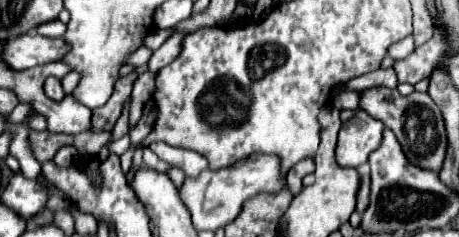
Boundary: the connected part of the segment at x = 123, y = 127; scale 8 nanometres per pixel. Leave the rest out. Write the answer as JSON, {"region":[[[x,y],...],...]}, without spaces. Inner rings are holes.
{"region":[[[128,97],[128,100],[124,103],[124,108],[122,110],[122,115],[116,122],[112,132],[111,132],[111,142],[122,138],[123,136],[127,135],[129,133],[129,106],[130,106],[130,97]]]}

